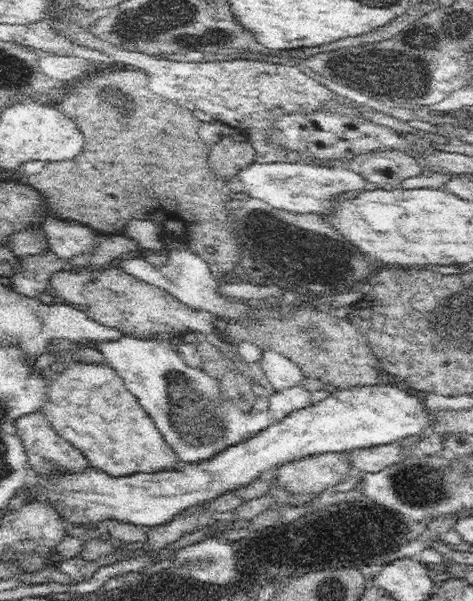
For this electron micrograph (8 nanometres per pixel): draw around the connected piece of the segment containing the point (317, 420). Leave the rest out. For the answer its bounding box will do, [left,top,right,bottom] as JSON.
[17,383,430,527]

